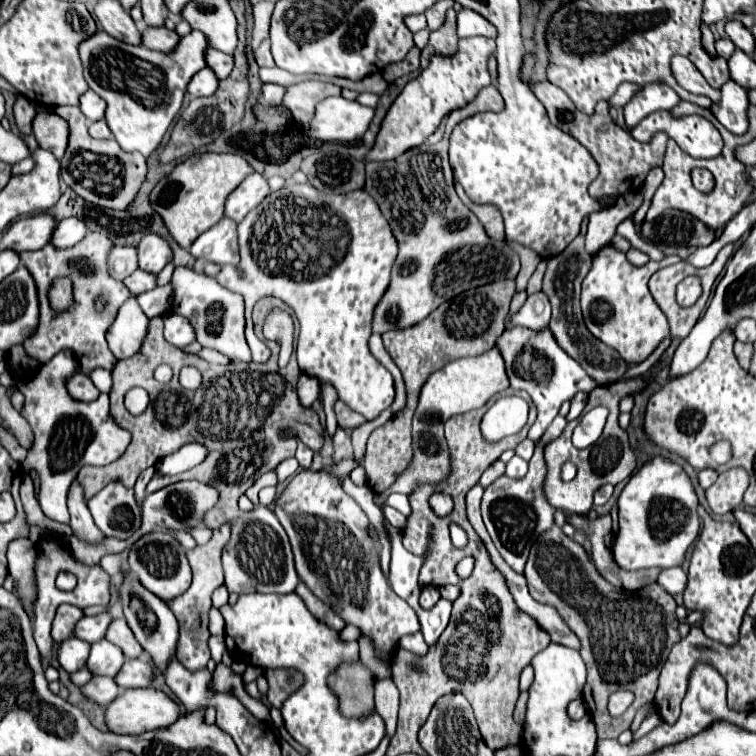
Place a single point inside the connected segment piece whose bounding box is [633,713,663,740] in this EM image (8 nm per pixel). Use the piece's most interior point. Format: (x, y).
(651, 722)

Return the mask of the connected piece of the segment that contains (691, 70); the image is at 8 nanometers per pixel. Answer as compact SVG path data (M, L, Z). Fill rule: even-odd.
M673 56L671 72L673 72L675 80L679 82L679 86L683 86L687 92L708 96L713 103L720 101L720 90L713 88L712 91L709 89L711 86L707 84L707 80L701 76L701 72L685 56Z

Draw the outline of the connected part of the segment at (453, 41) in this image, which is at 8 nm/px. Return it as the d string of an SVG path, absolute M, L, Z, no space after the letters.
M453 8L447 10L445 24L435 30L429 36L429 44L425 50L421 50L421 68L427 68L431 62L431 56L453 56L457 52L458 35L456 30L457 13Z

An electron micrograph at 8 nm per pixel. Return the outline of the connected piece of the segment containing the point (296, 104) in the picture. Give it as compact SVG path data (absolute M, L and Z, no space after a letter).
M307 80L307 82L299 82L299 84L287 88L283 106L287 106L291 110L295 122L309 124L309 120L313 120L315 106L321 100L325 100L329 96L339 96L339 94L341 94L341 88L331 82Z

